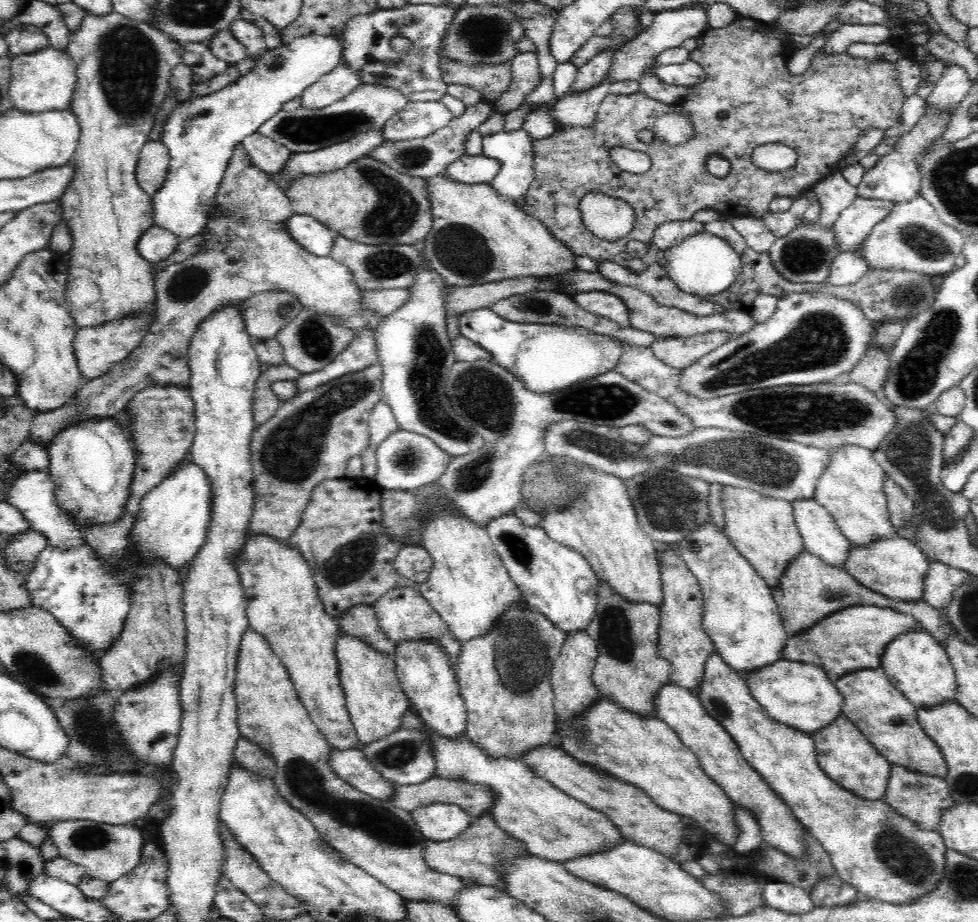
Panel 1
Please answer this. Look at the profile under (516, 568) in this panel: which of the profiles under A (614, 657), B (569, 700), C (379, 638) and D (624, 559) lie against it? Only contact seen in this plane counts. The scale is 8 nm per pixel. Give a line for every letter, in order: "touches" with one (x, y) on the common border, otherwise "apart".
A: touches (595, 605)
B: touches (577, 630)
C: apart
D: touches (571, 548)

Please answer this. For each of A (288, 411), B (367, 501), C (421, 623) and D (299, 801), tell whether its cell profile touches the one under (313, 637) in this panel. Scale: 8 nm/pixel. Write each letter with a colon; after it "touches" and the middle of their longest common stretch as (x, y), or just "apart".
A: touches (267, 534)
B: touches (313, 578)
C: apart
D: touches (292, 682)

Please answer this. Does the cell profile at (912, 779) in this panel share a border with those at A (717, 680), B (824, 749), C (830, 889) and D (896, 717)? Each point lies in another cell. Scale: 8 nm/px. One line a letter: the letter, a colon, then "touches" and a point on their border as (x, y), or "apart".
A: touches (907, 817)
B: touches (887, 780)
C: apart
D: touches (916, 770)

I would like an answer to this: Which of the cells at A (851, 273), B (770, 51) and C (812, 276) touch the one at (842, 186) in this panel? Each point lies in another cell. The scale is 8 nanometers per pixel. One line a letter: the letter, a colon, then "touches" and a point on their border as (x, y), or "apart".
A: apart
B: touches (824, 177)
C: touches (821, 227)

